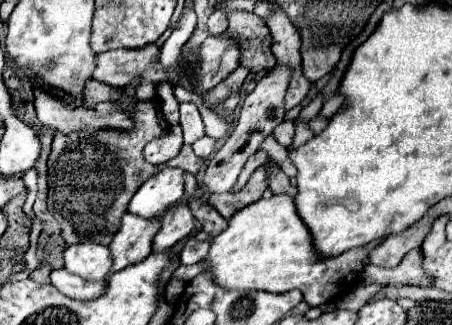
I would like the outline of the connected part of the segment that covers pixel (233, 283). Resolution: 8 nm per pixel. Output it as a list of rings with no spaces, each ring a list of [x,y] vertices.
[[[274,194],[272,198],[260,198],[256,202],[252,202],[250,206],[246,206],[246,210],[238,210],[232,220],[228,220],[228,228],[224,232],[220,232],[214,240],[212,240],[212,246],[210,246],[210,252],[206,256],[206,262],[210,264],[210,272],[214,276],[214,280],[224,286],[224,288],[230,288],[230,290],[268,290],[268,292],[288,292],[292,288],[298,288],[302,294],[304,294],[304,300],[310,304],[310,306],[322,306],[346,292],[350,292],[362,270],[364,270],[364,262],[370,254],[370,250],[374,250],[380,242],[384,242],[384,238],[378,238],[378,240],[372,240],[368,242],[366,246],[360,246],[360,248],[352,248],[352,250],[346,250],[342,252],[340,256],[332,256],[332,258],[318,258],[316,250],[314,250],[314,244],[312,244],[312,236],[310,236],[310,230],[308,226],[302,222],[298,210],[296,210],[296,204],[294,204],[294,198],[288,196],[288,194]]]

